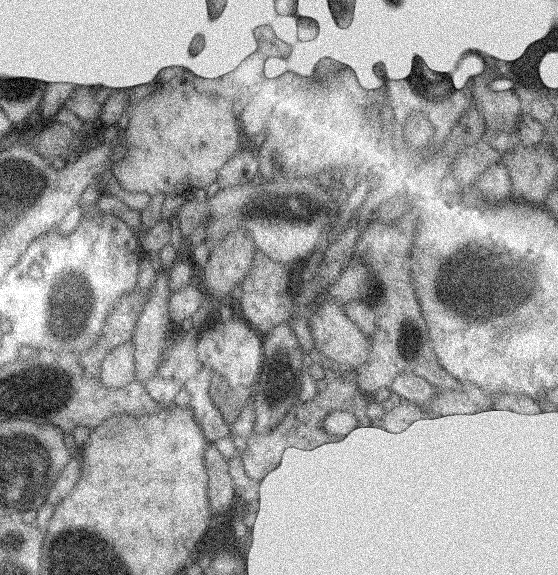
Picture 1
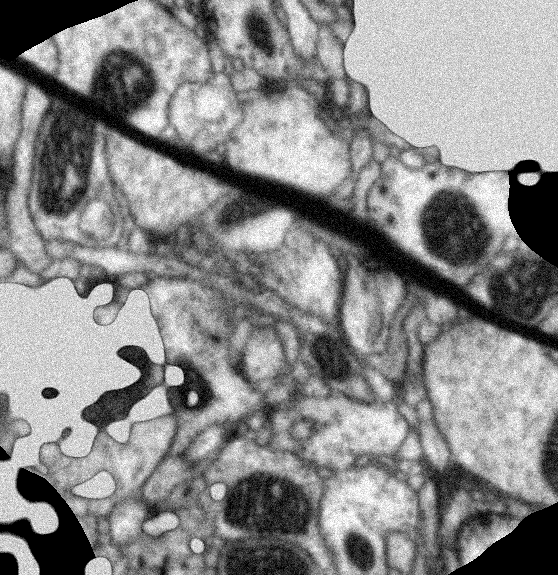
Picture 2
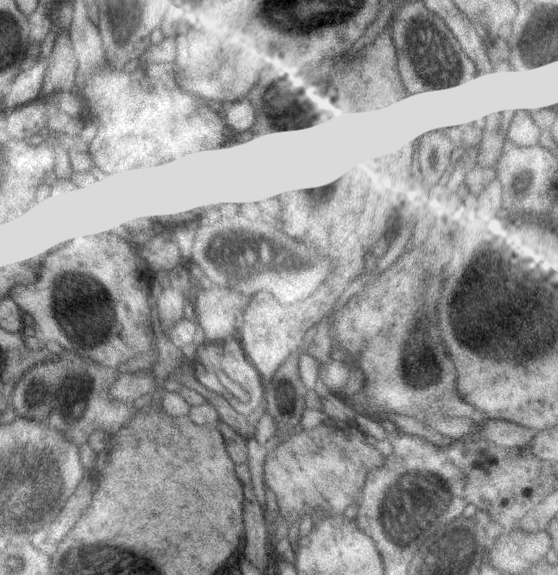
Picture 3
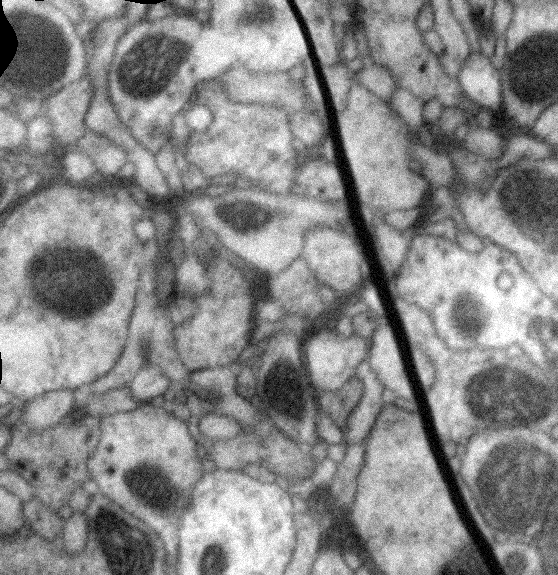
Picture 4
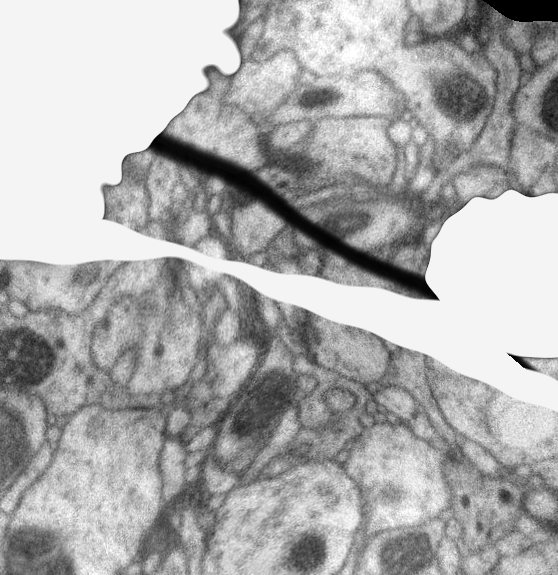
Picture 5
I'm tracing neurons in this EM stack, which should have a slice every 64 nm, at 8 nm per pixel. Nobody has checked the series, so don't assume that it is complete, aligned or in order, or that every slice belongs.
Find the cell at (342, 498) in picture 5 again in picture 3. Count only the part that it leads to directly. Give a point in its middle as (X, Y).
(337, 551)

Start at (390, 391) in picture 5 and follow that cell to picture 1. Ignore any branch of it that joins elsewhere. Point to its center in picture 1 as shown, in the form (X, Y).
(416, 391)

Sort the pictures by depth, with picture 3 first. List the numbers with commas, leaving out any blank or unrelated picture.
3, 2, 1, 4, 5

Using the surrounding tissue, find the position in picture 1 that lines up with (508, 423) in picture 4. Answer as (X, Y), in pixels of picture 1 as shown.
(24, 415)

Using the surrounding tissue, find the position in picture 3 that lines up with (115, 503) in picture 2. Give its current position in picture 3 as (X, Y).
(548, 421)

